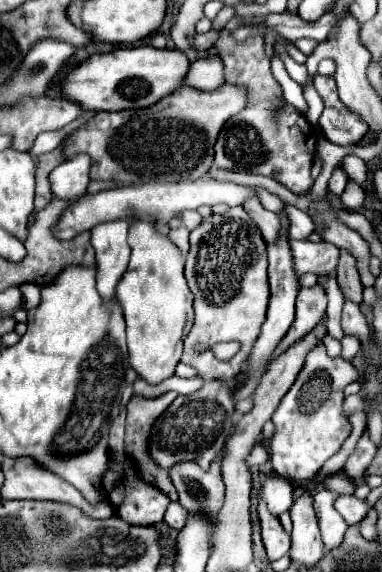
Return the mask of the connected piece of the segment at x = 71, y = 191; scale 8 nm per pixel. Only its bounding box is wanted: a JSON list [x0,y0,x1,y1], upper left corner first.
[50,155,90,201]

